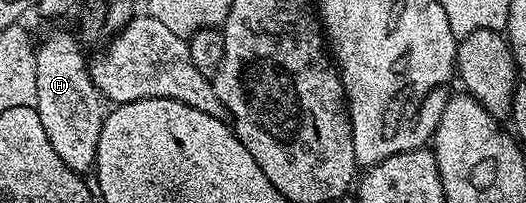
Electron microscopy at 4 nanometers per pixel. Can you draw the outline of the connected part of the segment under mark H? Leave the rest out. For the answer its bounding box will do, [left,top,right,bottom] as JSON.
[36,33,108,175]

